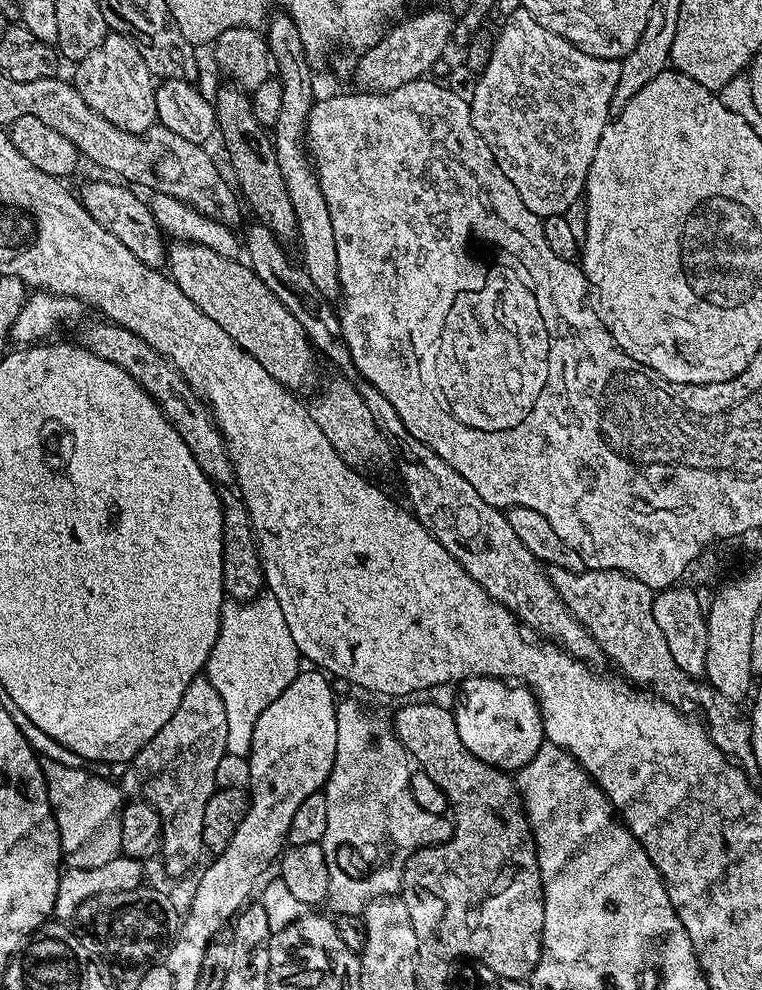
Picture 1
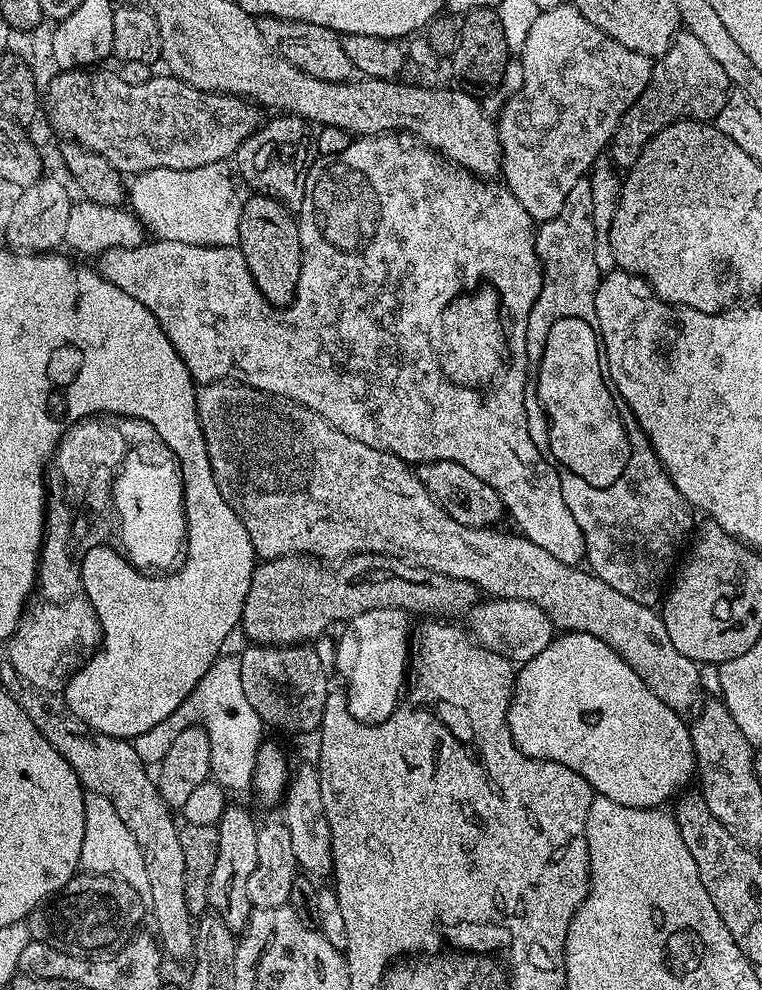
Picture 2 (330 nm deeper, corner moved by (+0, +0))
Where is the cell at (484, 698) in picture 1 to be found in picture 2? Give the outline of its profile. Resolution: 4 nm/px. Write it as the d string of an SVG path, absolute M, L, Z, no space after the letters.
M585 632L557 635L542 654L519 665L508 707L510 734L522 754L566 766L582 774L597 797L635 808L659 809L684 790L679 788L686 787L691 780L693 783L696 755L692 733L684 720L681 713L670 710L658 694L649 690L646 682L602 638Z

